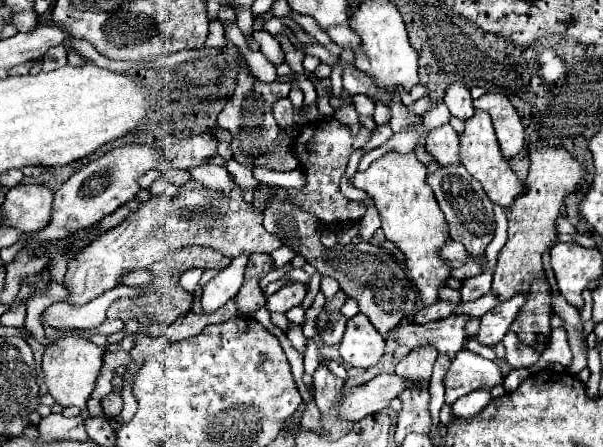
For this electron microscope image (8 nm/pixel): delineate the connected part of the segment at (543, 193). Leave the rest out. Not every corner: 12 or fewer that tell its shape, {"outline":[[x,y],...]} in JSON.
{"outline":[[563,148],[531,152],[493,270],[501,302],[529,298],[509,330],[551,334],[541,256],[583,166]]}

